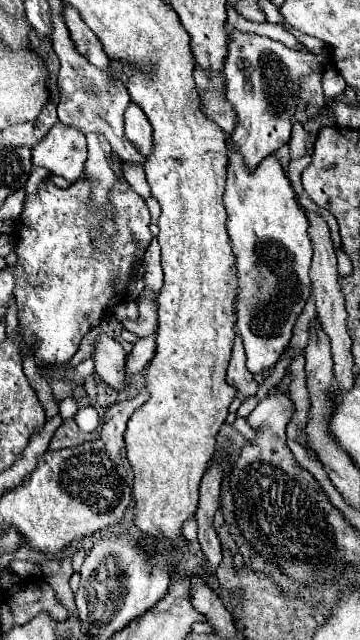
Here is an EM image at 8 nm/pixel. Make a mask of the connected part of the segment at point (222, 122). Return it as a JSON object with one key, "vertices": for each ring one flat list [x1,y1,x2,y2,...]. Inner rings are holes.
{"vertices":[[195,67,193,77,197,83,197,91,201,95,201,101,203,101,205,115,211,117,223,131,231,135,237,125,237,115,225,95,225,81,227,81,225,75,215,75,213,71]]}

